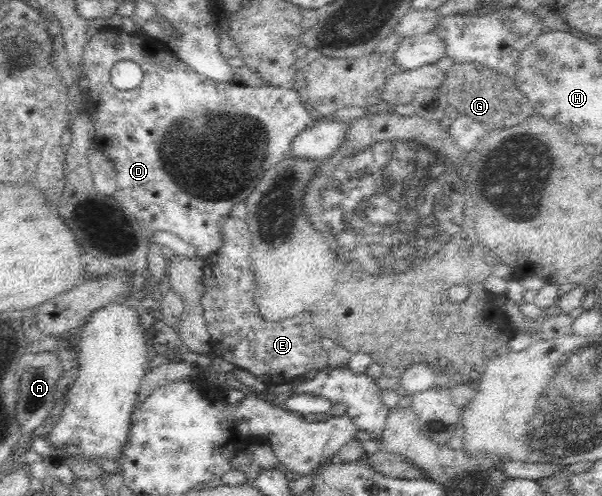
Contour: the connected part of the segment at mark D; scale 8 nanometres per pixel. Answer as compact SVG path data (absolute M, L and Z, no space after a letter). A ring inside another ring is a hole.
M104 28L101 31L93 32L89 40L84 43L82 61L82 76L88 78L89 85L88 99L84 109L86 110L85 115L90 118L94 129L93 145L108 156L108 159L112 161L117 171L117 190L113 193L112 197L122 203L132 215L135 215L138 223L149 233L169 231L177 235L177 237L182 238L182 241L190 243L190 245L196 245L196 249L198 249L196 257L200 259L204 259L205 256L207 257L220 245L219 220L224 218L225 215L228 215L233 205L243 203L246 197L254 191L256 183L262 179L263 175L268 171L268 168L280 163L285 158L292 139L294 139L302 129L306 129L306 127L314 123L314 120L310 118L310 114L308 114L306 108L302 105L300 88L292 90L268 85L252 87L239 82L234 84L218 83L192 70L187 63L184 63L166 47L166 43L150 38L148 35L142 33L130 34L122 29L114 28ZM124 60L136 62L143 72L140 85L138 85L136 89L125 92L118 91L118 89L113 86L110 74L114 64Z

